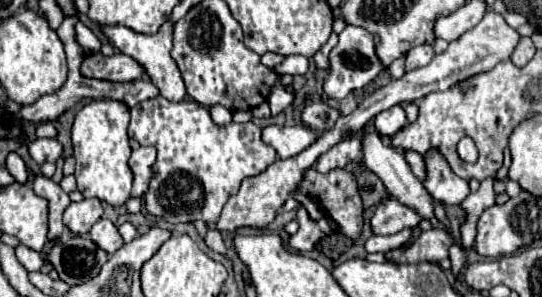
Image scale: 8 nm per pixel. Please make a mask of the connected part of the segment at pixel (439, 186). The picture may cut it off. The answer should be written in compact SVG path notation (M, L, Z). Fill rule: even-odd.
M430 149L424 155L424 163L426 163L424 187L434 199L448 205L456 205L470 195L468 183L462 177L458 177L446 161L440 161L438 149Z

